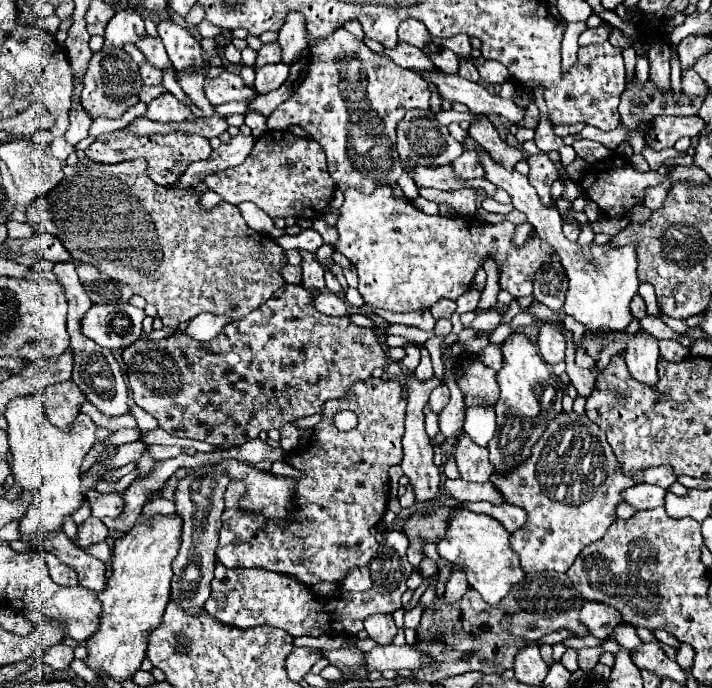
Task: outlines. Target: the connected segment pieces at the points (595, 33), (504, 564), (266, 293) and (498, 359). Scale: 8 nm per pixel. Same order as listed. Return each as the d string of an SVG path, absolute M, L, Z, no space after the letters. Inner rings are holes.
M601 24L599 28L589 28L589 30L585 30L585 32L581 34L581 38L579 38L579 44L585 46L585 44L593 44L593 42L605 42L605 40L609 38L609 28L611 28L611 26Z
M457 504L451 510L451 516L447 520L447 534L439 540L437 552L441 558L459 564L459 568L467 574L469 586L475 588L481 598L489 604L497 604L513 584L517 584L525 574L519 566L517 554L513 554L509 544L509 532L501 528L497 520L485 514L475 514L463 504Z
M83 158L77 162L77 166L65 166L65 178L61 180L61 184L57 184L57 188L53 188L53 192L49 192L49 196L37 196L37 200L33 200L33 204L29 204L27 208L27 218L41 230L41 232L49 232L53 236L57 236L61 240L61 244L73 254L75 260L79 262L87 262L87 264L93 264L95 268L99 268L103 274L107 274L109 278L113 280L119 280L123 284L127 284L135 294L143 296L149 304L153 304L159 312L157 316L161 318L163 326L169 326L173 330L179 328L181 322L185 320L193 320L197 314L201 312L209 312L209 314L215 314L215 316L231 316L231 318L243 318L247 316L249 312L257 310L261 304L265 304L265 300L269 300L273 296L275 290L279 290L285 280L281 278L281 268L285 266L285 256L283 256L283 250L275 244L275 240L267 234L261 234L261 232L255 232L251 230L239 208L233 206L233 204L227 204L227 202L221 202L217 204L215 208L211 210L205 210L199 206L199 198L201 194L195 192L195 188L185 188L185 190L173 190L173 188L163 188L163 186L157 186L149 174L147 174L147 164L145 160L137 158L137 160L129 160L129 162L119 162L119 164L99 164L99 162L93 162L89 158Z
M487 346L483 348L479 354L475 354L481 362L485 362L485 366L493 368L493 370L501 370L503 366L503 356L501 356L501 346Z

